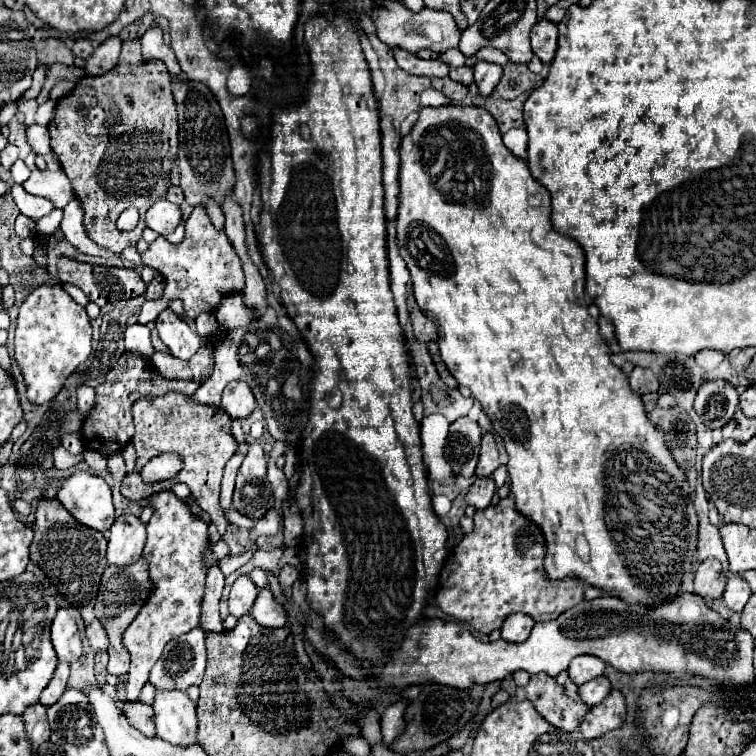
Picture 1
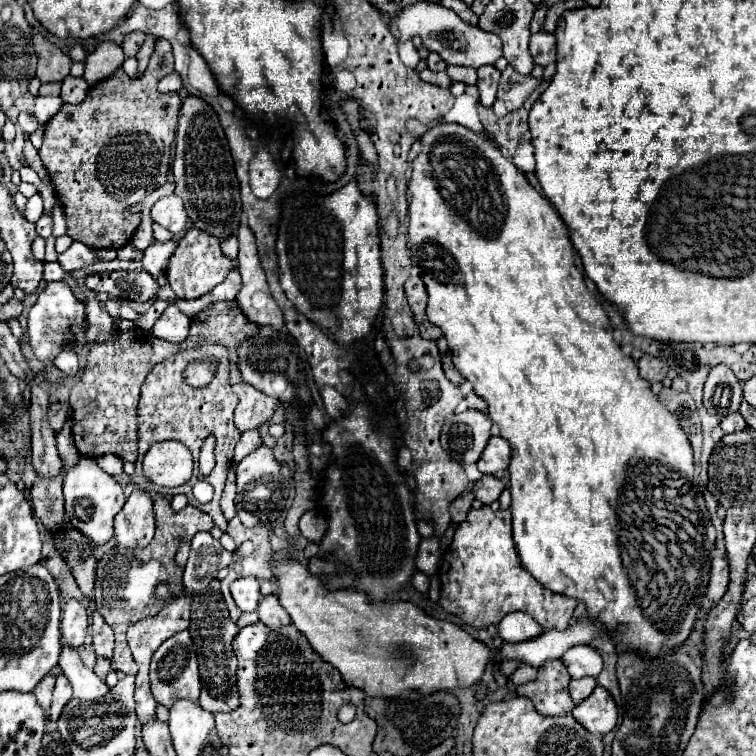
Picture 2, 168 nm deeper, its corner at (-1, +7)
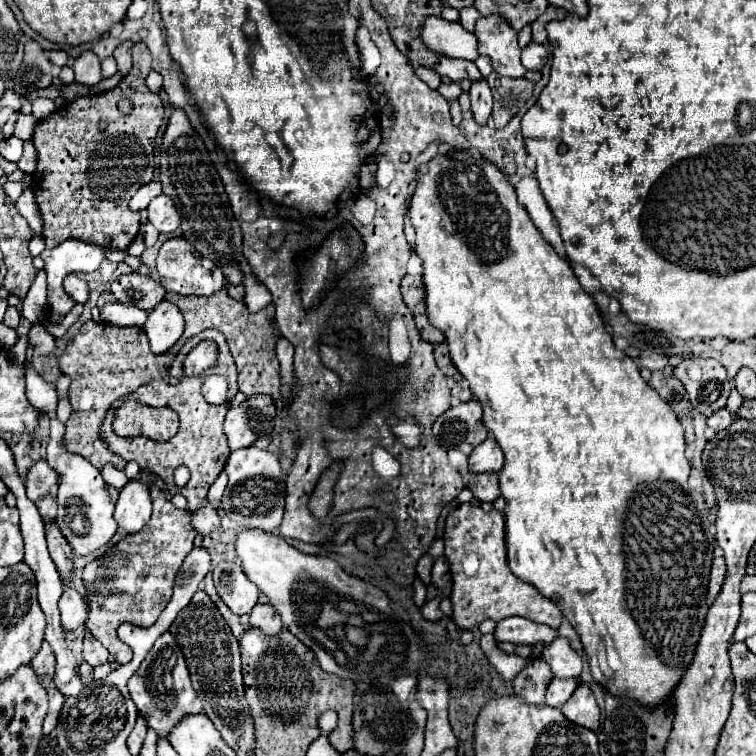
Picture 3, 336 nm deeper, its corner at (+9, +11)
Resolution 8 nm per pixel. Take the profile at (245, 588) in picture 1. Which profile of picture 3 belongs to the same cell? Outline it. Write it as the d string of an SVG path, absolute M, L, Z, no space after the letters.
M226 562L214 568L214 586L220 598L234 614L250 614L258 600L258 588L246 578L246 572L236 562Z

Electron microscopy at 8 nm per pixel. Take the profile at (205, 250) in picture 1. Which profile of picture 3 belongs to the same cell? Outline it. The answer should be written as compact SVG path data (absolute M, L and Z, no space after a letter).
M172 236L168 238L160 252L158 252L158 260L156 260L156 268L160 274L160 282L166 288L166 292L176 292L176 294L184 294L184 296L210 296L218 290L222 290L224 286L224 274L222 270L212 262L202 258L194 246L190 246L190 242L184 240L184 236Z

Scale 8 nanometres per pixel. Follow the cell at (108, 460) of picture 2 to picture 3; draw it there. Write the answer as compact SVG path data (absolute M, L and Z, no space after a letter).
M106 464L106 466L100 470L100 474L102 474L102 478L104 478L110 486L114 486L114 488L118 488L118 490L128 482L126 474L124 474L122 470L118 470L118 468L112 468L112 464Z

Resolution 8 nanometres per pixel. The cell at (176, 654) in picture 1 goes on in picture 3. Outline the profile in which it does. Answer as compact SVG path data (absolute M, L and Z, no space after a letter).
M164 632L154 642L152 650L148 652L148 656L140 664L140 668L128 680L128 690L130 690L132 700L138 706L138 712L148 720L150 728L154 728L158 732L158 736L168 736L172 726L184 714L202 712L202 702L196 698L196 692L192 688L186 660L184 660L180 646L176 644L176 640L170 632Z

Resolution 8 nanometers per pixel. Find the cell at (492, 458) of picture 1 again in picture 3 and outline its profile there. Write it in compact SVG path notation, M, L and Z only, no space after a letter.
M490 436L474 448L468 456L470 472L498 472L504 466L504 452L498 442Z

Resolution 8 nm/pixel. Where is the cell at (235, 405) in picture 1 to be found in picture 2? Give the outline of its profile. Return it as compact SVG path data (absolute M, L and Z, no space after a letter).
M238 384L234 386L234 392L240 398L240 404L234 412L234 424L240 432L260 428L272 418L274 410L278 408L278 400L274 396L268 396L250 384Z

